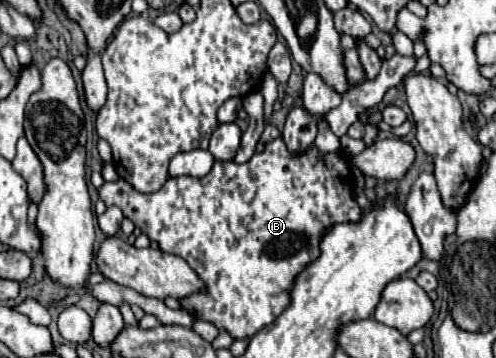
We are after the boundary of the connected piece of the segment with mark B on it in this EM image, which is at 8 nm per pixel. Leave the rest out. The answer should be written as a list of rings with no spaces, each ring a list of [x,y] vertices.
[[[276,138],[272,142],[266,144],[266,150],[264,152],[256,152],[246,164],[236,164],[236,162],[216,162],[210,170],[210,174],[206,178],[192,178],[192,176],[178,176],[178,178],[168,178],[166,184],[158,190],[158,192],[152,192],[152,194],[142,194],[142,192],[136,192],[126,180],[118,180],[118,182],[106,182],[100,190],[98,190],[100,198],[104,200],[106,206],[118,206],[126,218],[130,218],[150,240],[158,242],[160,244],[160,250],[164,252],[170,252],[170,254],[176,254],[180,258],[184,258],[190,268],[200,276],[200,280],[204,280],[204,288],[200,292],[194,292],[192,296],[186,296],[180,300],[182,308],[188,310],[188,312],[196,312],[198,320],[204,320],[204,322],[210,322],[214,324],[218,330],[224,330],[228,332],[234,340],[248,340],[252,338],[256,332],[260,332],[264,326],[272,324],[272,320],[276,320],[276,316],[282,314],[282,310],[288,306],[290,302],[290,288],[292,288],[292,282],[296,278],[296,274],[306,266],[310,264],[312,260],[318,258],[320,250],[318,250],[318,242],[324,234],[324,230],[328,230],[332,224],[336,222],[354,222],[360,218],[362,210],[360,206],[354,202],[354,196],[352,196],[352,178],[350,178],[350,166],[346,162],[346,156],[342,152],[336,152],[336,154],[326,154],[326,156],[320,156],[316,148],[310,148],[308,152],[300,154],[300,156],[292,156],[288,150],[286,150],[286,144],[282,138]]]

